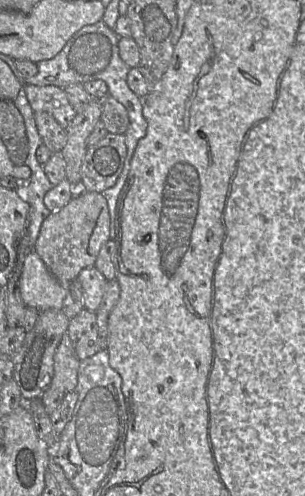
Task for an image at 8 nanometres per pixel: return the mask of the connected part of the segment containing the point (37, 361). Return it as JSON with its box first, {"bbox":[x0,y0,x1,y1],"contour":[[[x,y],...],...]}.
{"bbox":[11,310,70,402],"contour":[[[62,310],[39,312],[35,326],[26,332],[21,349],[11,358],[14,365],[13,380],[25,402],[40,399],[43,392],[50,387],[54,375],[54,355],[61,339],[67,333],[69,322],[70,319]]]}

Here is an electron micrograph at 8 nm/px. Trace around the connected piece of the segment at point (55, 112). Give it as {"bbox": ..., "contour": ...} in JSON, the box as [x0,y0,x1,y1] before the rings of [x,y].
{"bbox":[24,84,76,129],"contour":[[[26,84],[24,90],[34,112],[51,114],[64,129],[71,124],[76,112],[62,88],[54,85],[36,86]]]}

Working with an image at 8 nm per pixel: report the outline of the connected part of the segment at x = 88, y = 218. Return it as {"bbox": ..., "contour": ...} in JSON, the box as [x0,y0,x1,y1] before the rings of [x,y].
{"bbox":[32,191,111,282],"contour":[[[91,191],[76,193],[61,209],[43,221],[32,251],[42,259],[59,282],[77,279],[81,270],[92,267],[101,247],[111,240],[111,219],[103,194]]]}

